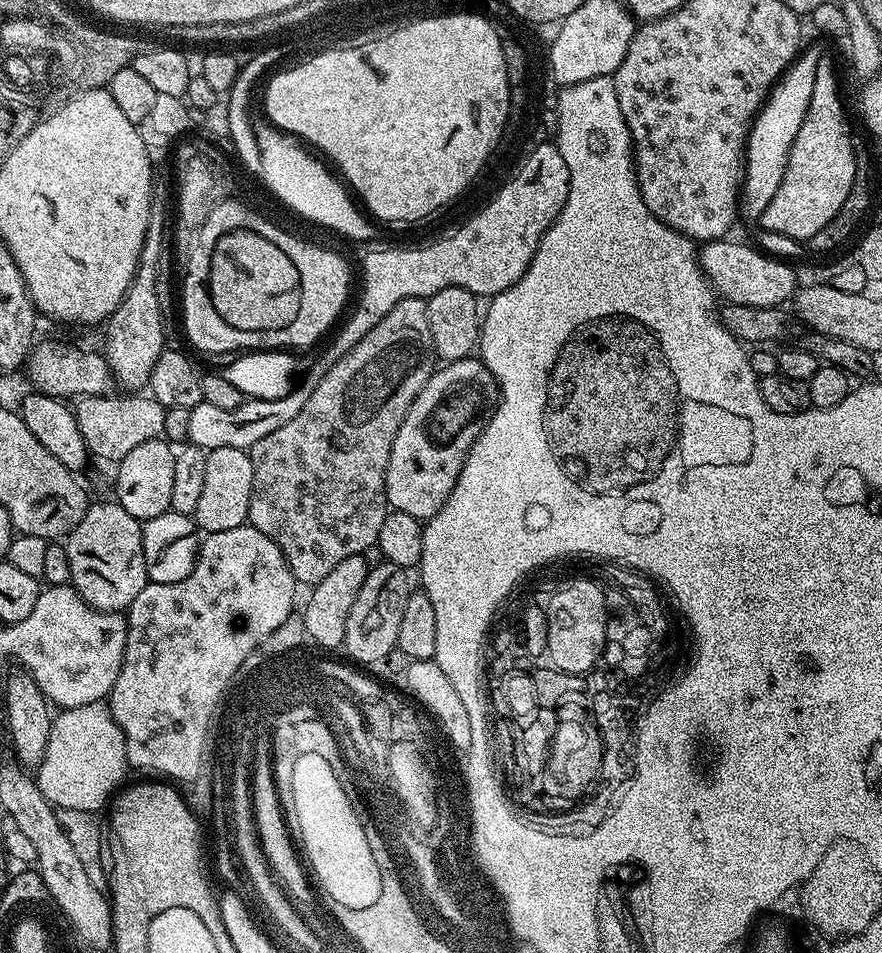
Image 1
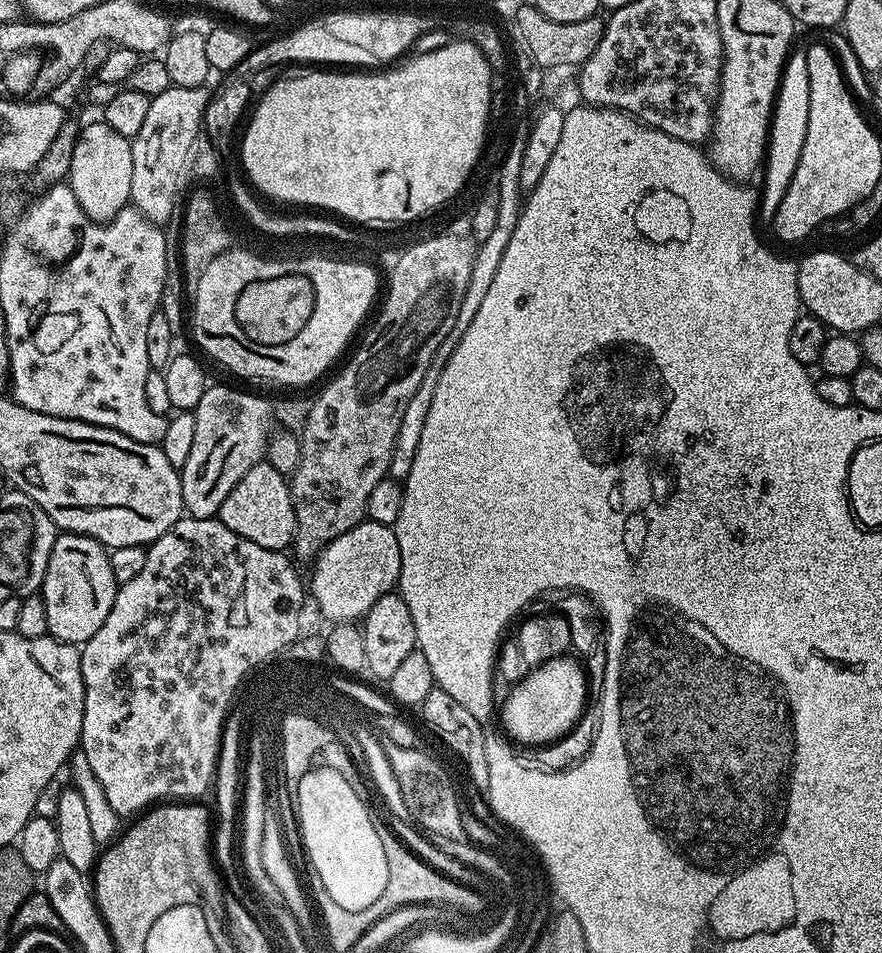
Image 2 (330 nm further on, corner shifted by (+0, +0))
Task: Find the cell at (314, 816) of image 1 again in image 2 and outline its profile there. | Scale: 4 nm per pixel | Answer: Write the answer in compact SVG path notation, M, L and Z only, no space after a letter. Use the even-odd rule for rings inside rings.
M325 766L306 774L302 785L299 839L327 893L349 914L356 914L369 911L378 894L386 890L388 863L376 829L377 821L372 820L363 798L350 781L338 769Z

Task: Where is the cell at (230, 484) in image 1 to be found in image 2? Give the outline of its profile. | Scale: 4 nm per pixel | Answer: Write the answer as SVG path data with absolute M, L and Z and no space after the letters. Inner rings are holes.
M267 462L255 464L253 468L246 470L246 474L237 482L234 490L230 490L226 502L222 502L218 518L242 538L250 542L258 542L258 546L275 552L287 549L287 544L289 547L296 539L296 511L292 505L292 489L289 481L273 464Z

